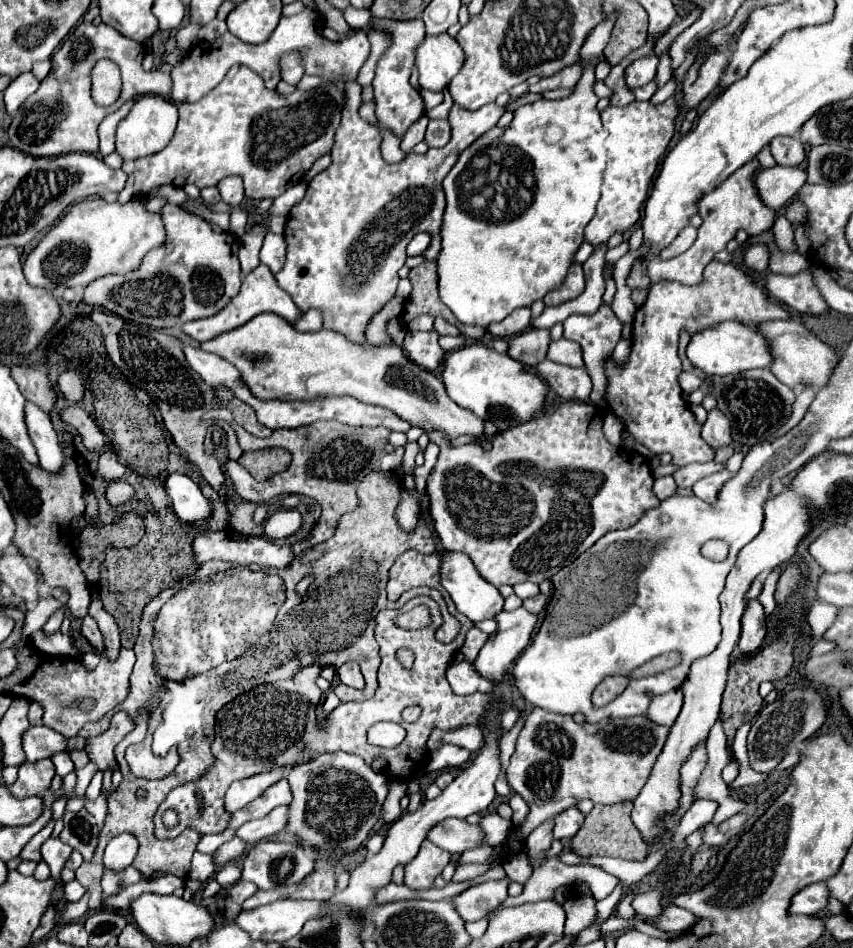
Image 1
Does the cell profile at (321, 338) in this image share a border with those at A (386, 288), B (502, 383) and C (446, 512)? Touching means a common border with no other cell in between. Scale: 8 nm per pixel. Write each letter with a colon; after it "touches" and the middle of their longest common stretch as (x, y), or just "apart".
A: touches (344, 335)
B: touches (458, 403)
C: touches (439, 430)

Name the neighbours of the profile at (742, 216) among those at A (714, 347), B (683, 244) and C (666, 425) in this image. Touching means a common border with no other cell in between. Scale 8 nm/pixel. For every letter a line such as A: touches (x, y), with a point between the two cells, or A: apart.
A: apart
B: touches (681, 253)
C: touches (685, 283)

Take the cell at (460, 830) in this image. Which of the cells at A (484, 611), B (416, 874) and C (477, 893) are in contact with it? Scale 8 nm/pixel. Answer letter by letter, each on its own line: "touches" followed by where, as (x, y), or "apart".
A: apart
B: touches (438, 846)
C: apart

